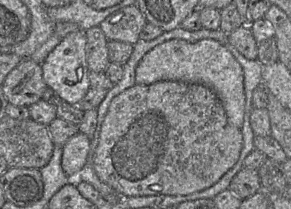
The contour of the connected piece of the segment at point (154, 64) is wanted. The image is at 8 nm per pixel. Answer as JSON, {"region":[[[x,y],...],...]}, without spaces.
{"region":[[[173,39],[155,46],[138,63],[135,82],[149,85],[159,81],[182,81],[209,87],[220,100],[228,121],[241,130],[245,108],[244,74],[224,43],[214,39],[195,42]]]}

